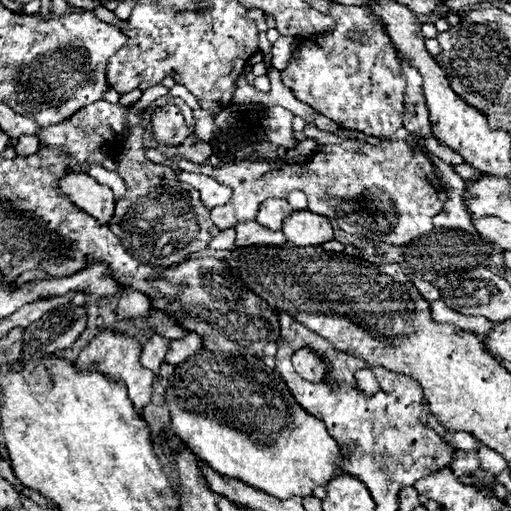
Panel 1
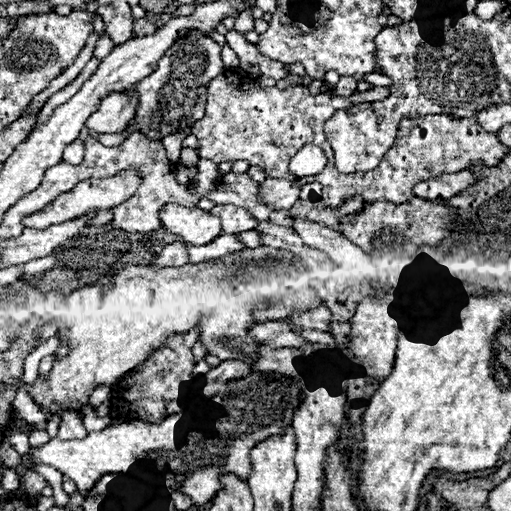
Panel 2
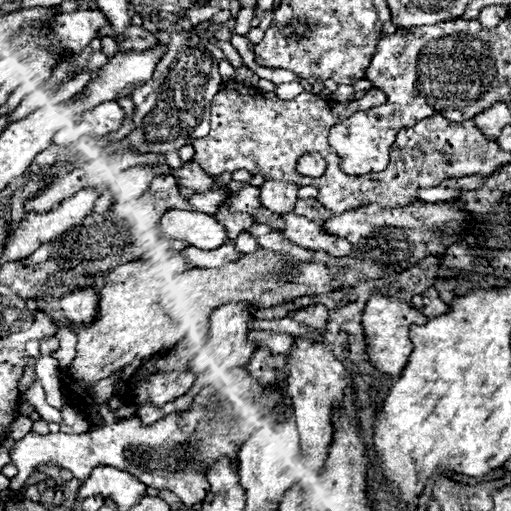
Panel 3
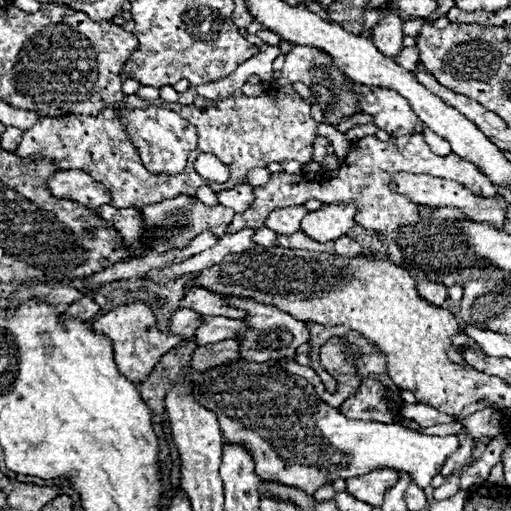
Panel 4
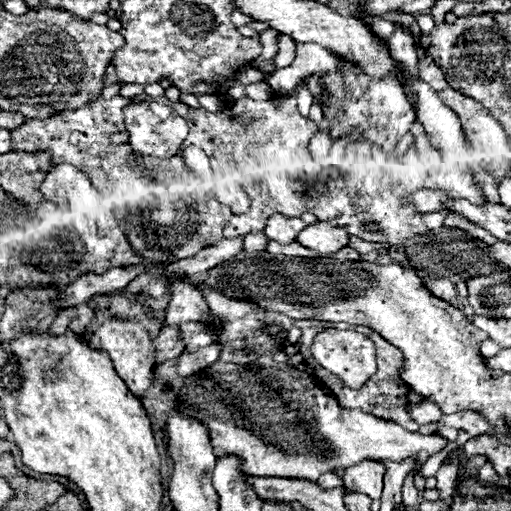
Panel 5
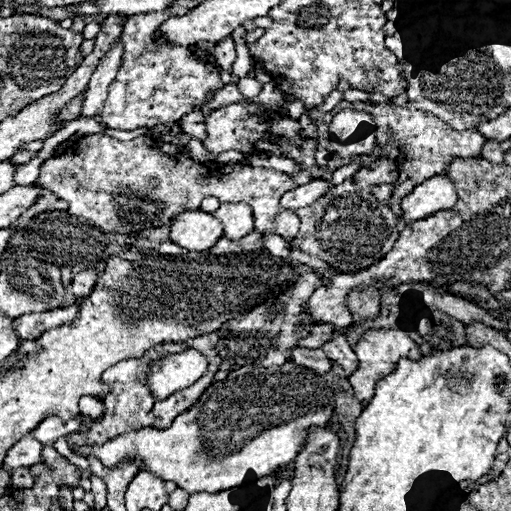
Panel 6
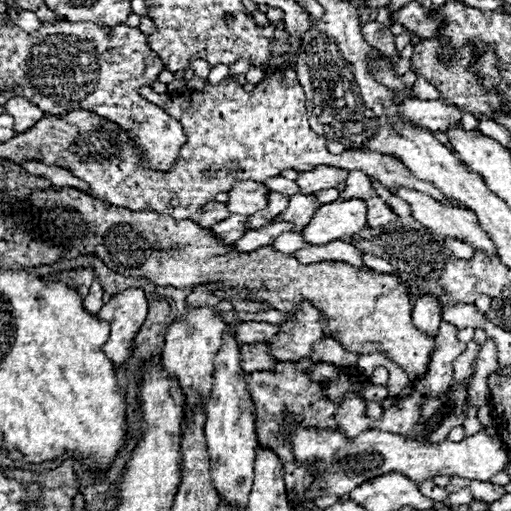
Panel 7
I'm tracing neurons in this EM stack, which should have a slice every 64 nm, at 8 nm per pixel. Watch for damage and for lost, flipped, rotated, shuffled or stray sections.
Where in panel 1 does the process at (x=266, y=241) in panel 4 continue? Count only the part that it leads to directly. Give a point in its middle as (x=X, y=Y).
(x=225, y=241)

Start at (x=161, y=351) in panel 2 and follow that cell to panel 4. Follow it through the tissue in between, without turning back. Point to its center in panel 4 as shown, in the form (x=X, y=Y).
(x=378, y=399)

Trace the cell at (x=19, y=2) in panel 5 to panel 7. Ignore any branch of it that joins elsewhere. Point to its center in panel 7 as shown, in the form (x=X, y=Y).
(x=27, y=22)

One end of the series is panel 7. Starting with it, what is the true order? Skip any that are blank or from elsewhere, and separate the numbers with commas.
7, 3, 2, 4, 5, 6, 1

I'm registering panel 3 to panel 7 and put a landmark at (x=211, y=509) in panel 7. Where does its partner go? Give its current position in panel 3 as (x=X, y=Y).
(x=286, y=505)

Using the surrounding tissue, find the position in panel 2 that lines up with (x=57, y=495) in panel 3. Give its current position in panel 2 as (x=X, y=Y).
(x=57, y=504)

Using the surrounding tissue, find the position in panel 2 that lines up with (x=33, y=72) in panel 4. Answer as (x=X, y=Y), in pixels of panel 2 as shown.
(x=484, y=77)

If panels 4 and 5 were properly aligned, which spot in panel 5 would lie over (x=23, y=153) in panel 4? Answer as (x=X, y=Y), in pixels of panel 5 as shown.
(x=12, y=150)

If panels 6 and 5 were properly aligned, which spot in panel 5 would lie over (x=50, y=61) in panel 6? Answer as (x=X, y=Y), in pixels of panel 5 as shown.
(x=466, y=58)

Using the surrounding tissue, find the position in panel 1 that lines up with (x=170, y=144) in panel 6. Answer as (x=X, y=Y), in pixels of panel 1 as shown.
(x=336, y=144)

